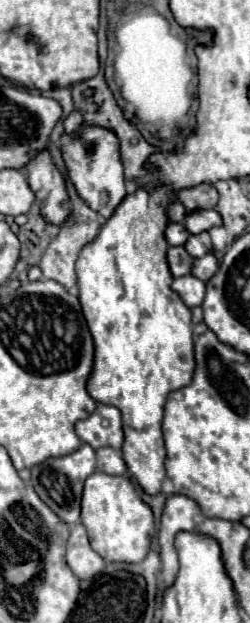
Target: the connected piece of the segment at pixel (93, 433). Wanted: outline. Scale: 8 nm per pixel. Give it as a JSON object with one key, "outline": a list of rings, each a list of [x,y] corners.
{"outline":[[[97,404],[97,410],[75,424],[77,436],[87,442],[91,448],[111,446],[121,448],[123,446],[123,426],[121,426],[121,412],[115,406]]]}

